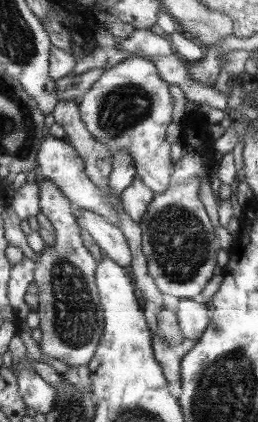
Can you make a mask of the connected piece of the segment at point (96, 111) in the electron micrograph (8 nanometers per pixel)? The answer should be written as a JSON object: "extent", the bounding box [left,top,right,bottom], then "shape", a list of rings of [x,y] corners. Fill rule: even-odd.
{"extent":[79,55,174,194],"shape":[[[132,55],[106,70],[92,87],[79,100],[79,113],[86,129],[92,137],[108,146],[112,155],[118,150],[128,150],[134,158],[136,175],[155,194],[164,194],[172,181],[174,162],[170,159],[171,144],[166,141],[166,127],[172,123],[172,95],[168,91],[168,83],[163,80],[157,65],[146,57]]]}

